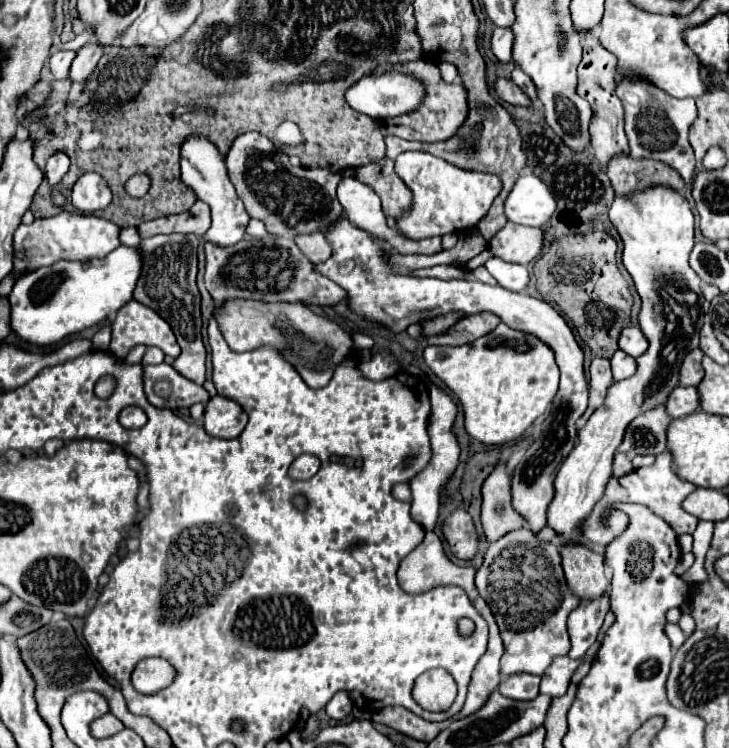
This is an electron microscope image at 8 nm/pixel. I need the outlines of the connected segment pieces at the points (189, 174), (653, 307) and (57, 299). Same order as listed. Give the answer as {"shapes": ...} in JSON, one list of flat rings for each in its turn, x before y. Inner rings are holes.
{"shapes":[[[190,136,182,144,180,166,182,166,182,180,196,192,198,200,206,202,210,206,210,210,214,212,212,224,206,230,204,240,214,244,214,246,222,246,222,248,234,246,236,242,240,242,244,238,244,230,246,230,246,224,248,224,250,216,246,214,242,200,236,196,236,190,234,190,234,186,228,178,224,158,220,158,216,146,202,136]],[[664,186,646,188,628,198,614,198,610,222,624,242,622,262,642,300,638,326,650,346,636,358,636,374,608,388,604,404,594,410,586,426,578,432,578,444,556,474,556,496,548,508,548,524,558,532,562,544,582,538,580,524,604,494,604,486,612,476,612,458,626,426,644,410,666,402,678,386,682,358,698,346,698,332,704,322,700,278,688,264,694,246,694,214,686,198]],[[120,244,116,250,112,250,106,258,92,258,90,262,56,262,54,266,44,266,42,270,34,270,34,274,24,274,14,284,8,300,12,306,12,330,26,342,48,346,56,344,62,338,76,334,84,328,90,328,108,316,116,314,126,302,132,300,132,292,136,288,136,282,142,272,142,250,136,246,124,246]]]}

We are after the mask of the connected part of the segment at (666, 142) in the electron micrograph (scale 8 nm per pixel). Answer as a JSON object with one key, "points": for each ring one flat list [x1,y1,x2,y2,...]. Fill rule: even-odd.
{"points":[[622,80,616,88,616,94,624,106,624,122,626,122,626,136,630,142,630,156,654,158,654,160,666,162,684,178,686,184,690,184,696,172,694,150,688,142,688,128,696,120,694,98,678,100,646,82,636,82,636,80]]}

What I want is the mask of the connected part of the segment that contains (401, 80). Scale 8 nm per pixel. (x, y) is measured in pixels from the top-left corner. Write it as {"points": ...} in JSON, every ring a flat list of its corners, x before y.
{"points":[[406,74,366,76,354,86,350,86,350,90,346,90,346,102,352,106,352,110,360,110,362,114,368,114,370,118,376,118,376,120,414,110,422,100,422,96,424,96,422,84,414,80,414,76,406,76]]}

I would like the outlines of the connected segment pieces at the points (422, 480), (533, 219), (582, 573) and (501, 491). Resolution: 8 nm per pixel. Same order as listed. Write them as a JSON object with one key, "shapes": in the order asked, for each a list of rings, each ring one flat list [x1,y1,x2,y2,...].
{"shapes":[[[430,386,430,400,432,400,432,414,430,414,430,426,428,426,428,436,430,436,430,446,432,446,432,458,426,466,426,470,422,470,422,474,418,474,416,478,410,480,410,488,412,488,412,518,424,528,424,530,434,530,436,526,436,518,438,518,438,506,440,506,440,490,442,486,450,480,450,476,454,474,456,466,458,466,458,454,460,448,456,444,456,438,452,434,452,422,456,418,456,404,450,400,448,394,444,394,442,390,438,390,436,386]],[[522,174,504,202,506,218,524,226,544,226,556,206,550,188,534,174]],[[586,544,560,546,562,568,570,590,578,598,598,598,610,590,604,574,604,554,596,554]],[[498,462,482,484,482,528,484,538,490,538,492,542,526,524,526,520,512,508,510,478,512,474,506,464]]]}

